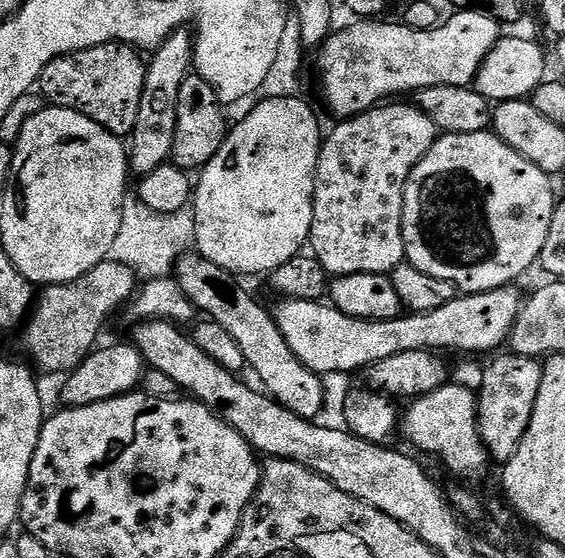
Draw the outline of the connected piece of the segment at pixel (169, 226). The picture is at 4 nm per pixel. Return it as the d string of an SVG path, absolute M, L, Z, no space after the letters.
M128 194L123 200L121 226L108 258L123 264L144 280L166 278L178 258L188 254L196 239L196 213L192 204L187 204L175 214L154 212L136 194Z

